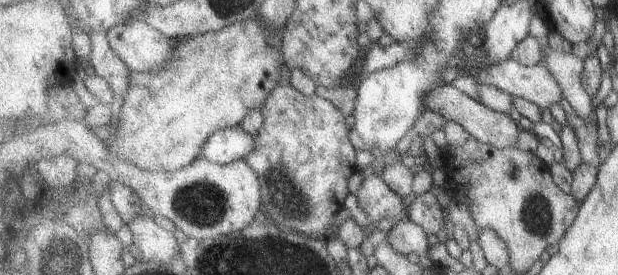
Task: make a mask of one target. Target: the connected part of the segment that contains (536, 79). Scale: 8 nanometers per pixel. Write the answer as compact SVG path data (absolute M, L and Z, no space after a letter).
M510 57L501 63L485 66L475 79L515 97L528 99L541 109L558 104L564 97L559 82L543 62L526 66Z

